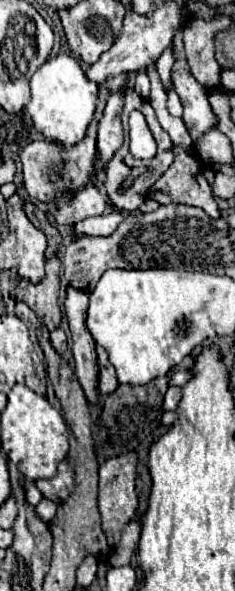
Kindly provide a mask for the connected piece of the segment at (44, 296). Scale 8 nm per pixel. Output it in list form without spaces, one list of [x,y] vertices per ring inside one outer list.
[[[53,257],[53,259],[49,259],[49,261],[47,261],[45,277],[37,283],[37,295],[33,295],[33,297],[31,296],[31,301],[33,300],[34,302],[31,309],[33,310],[35,307],[37,317],[43,321],[43,325],[45,325],[49,331],[57,329],[57,327],[59,327],[59,323],[61,323],[61,309],[59,309],[59,303],[57,303],[57,295],[59,295],[59,275],[61,275],[61,261],[59,261],[59,257]]]

